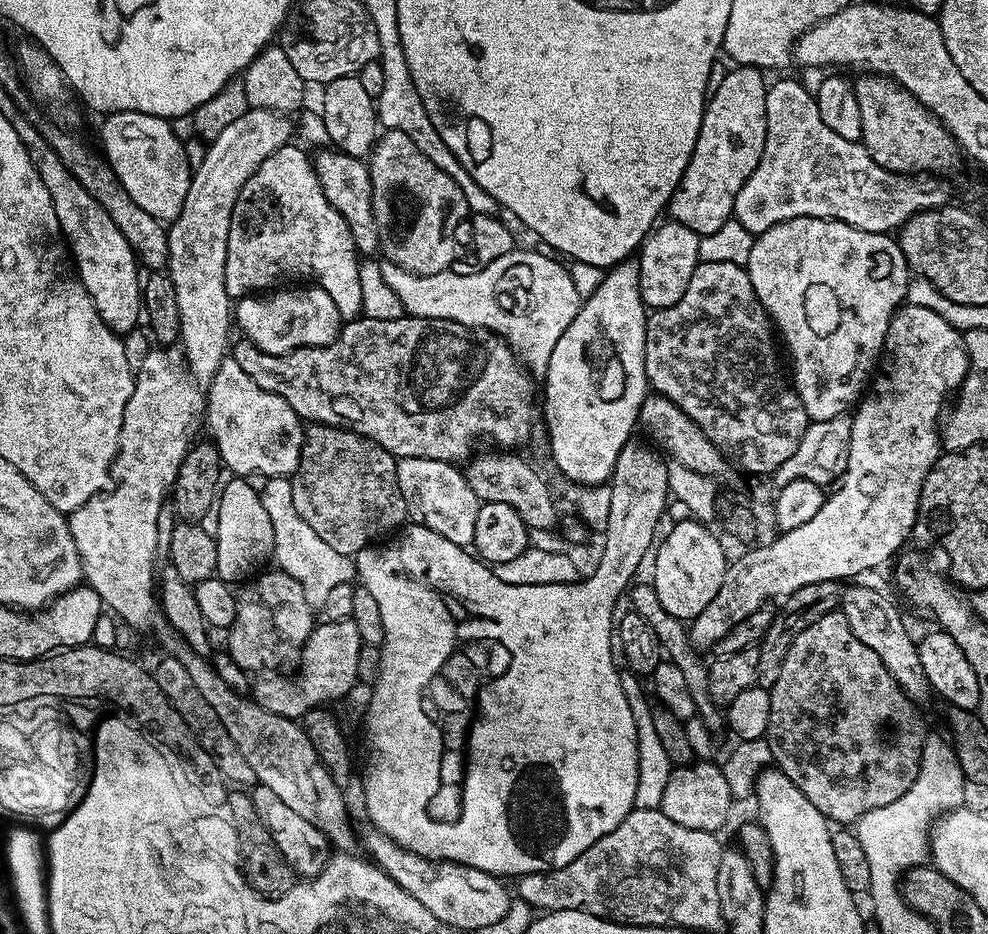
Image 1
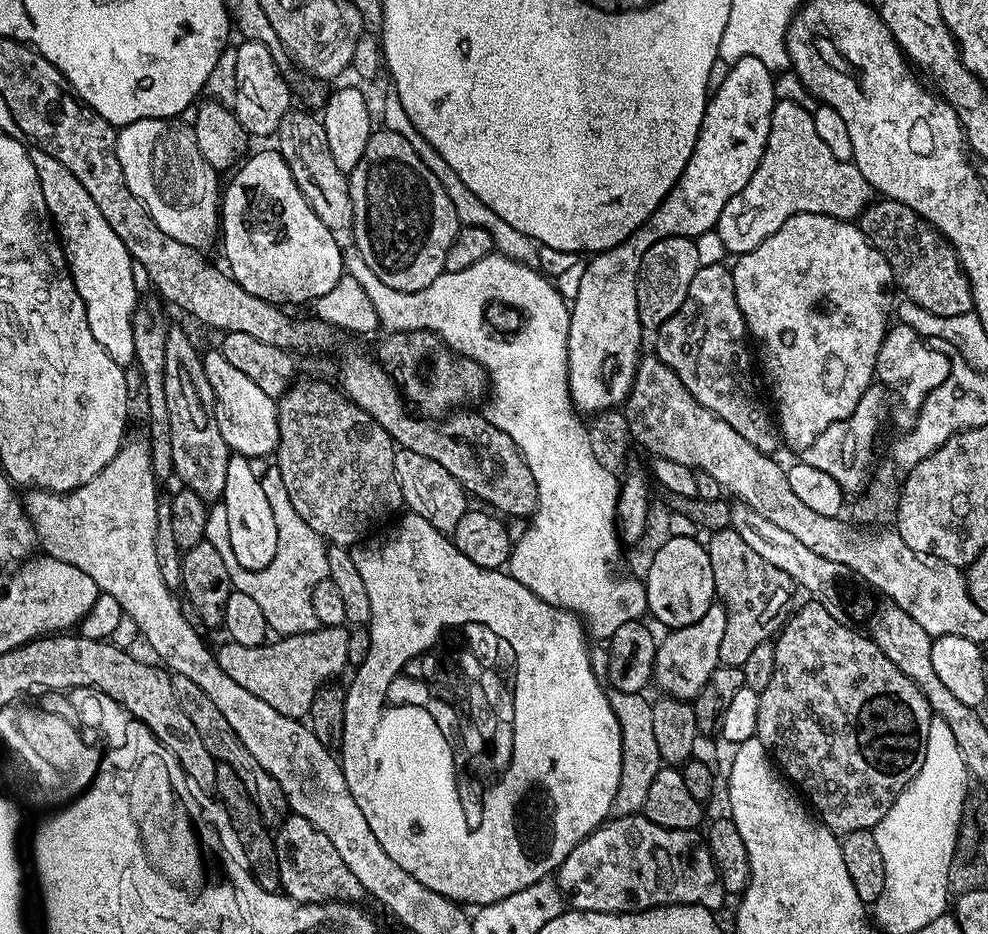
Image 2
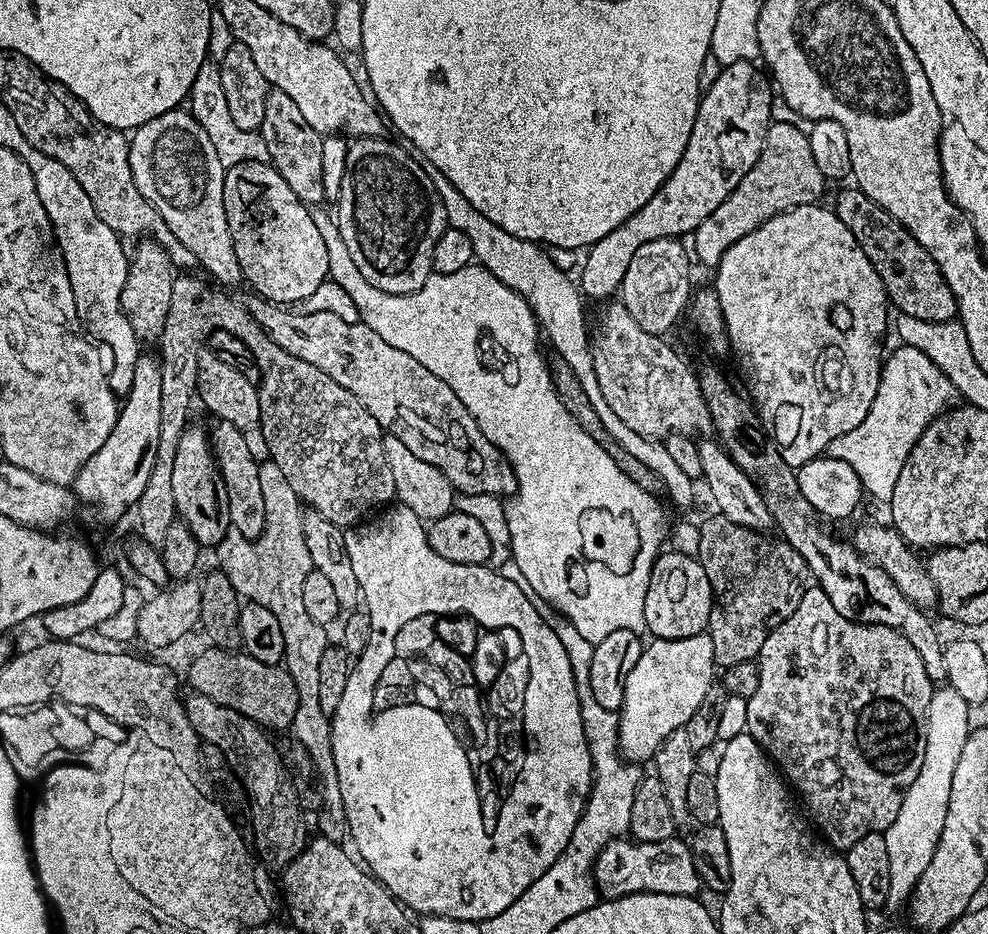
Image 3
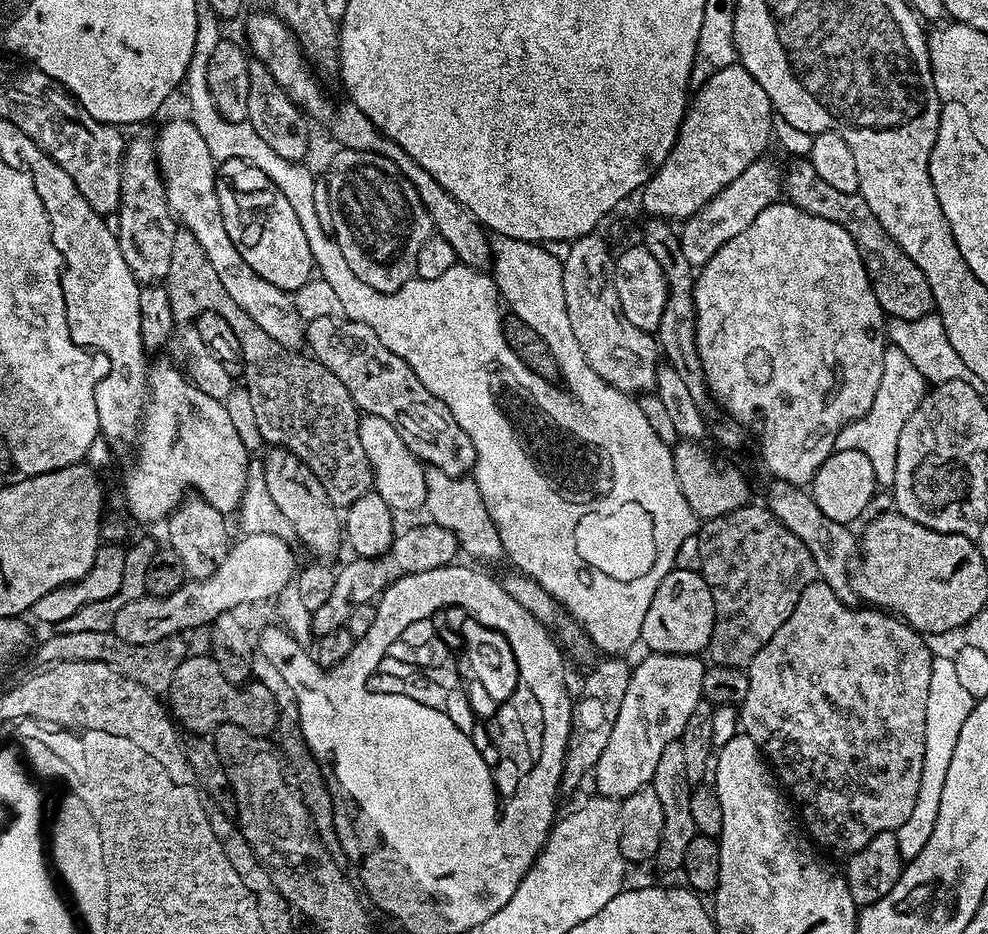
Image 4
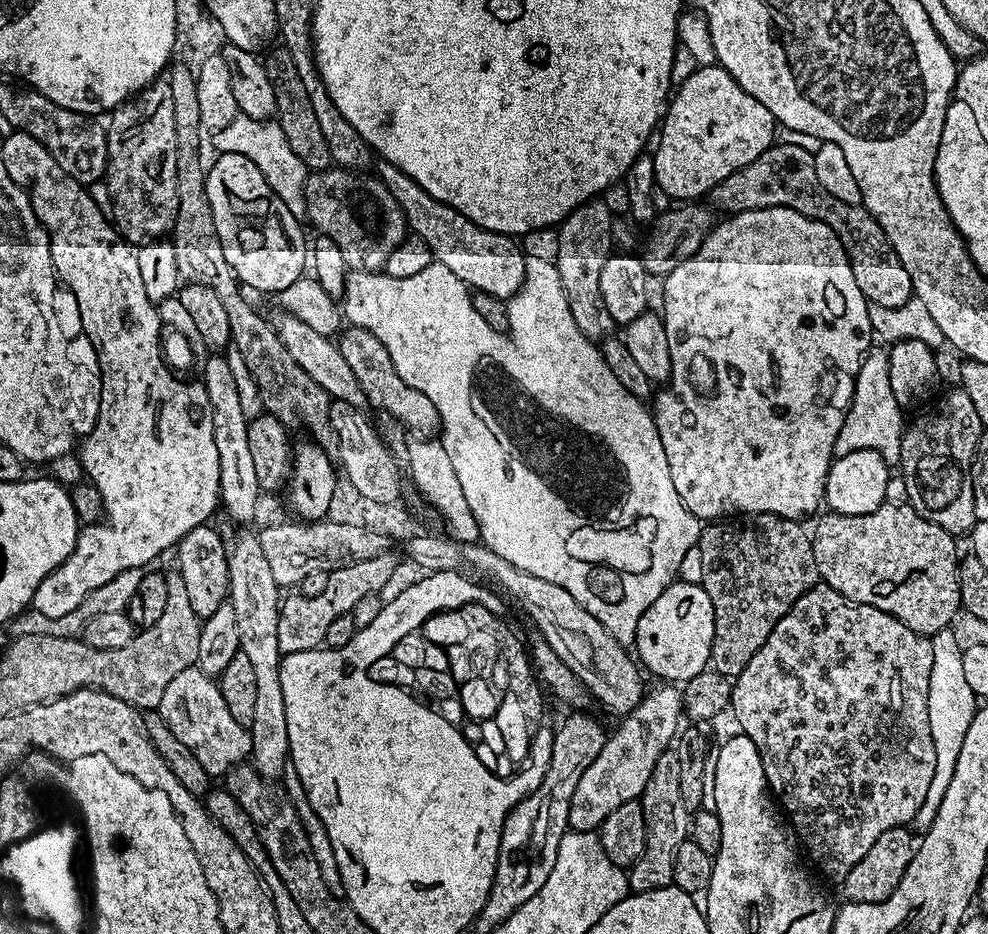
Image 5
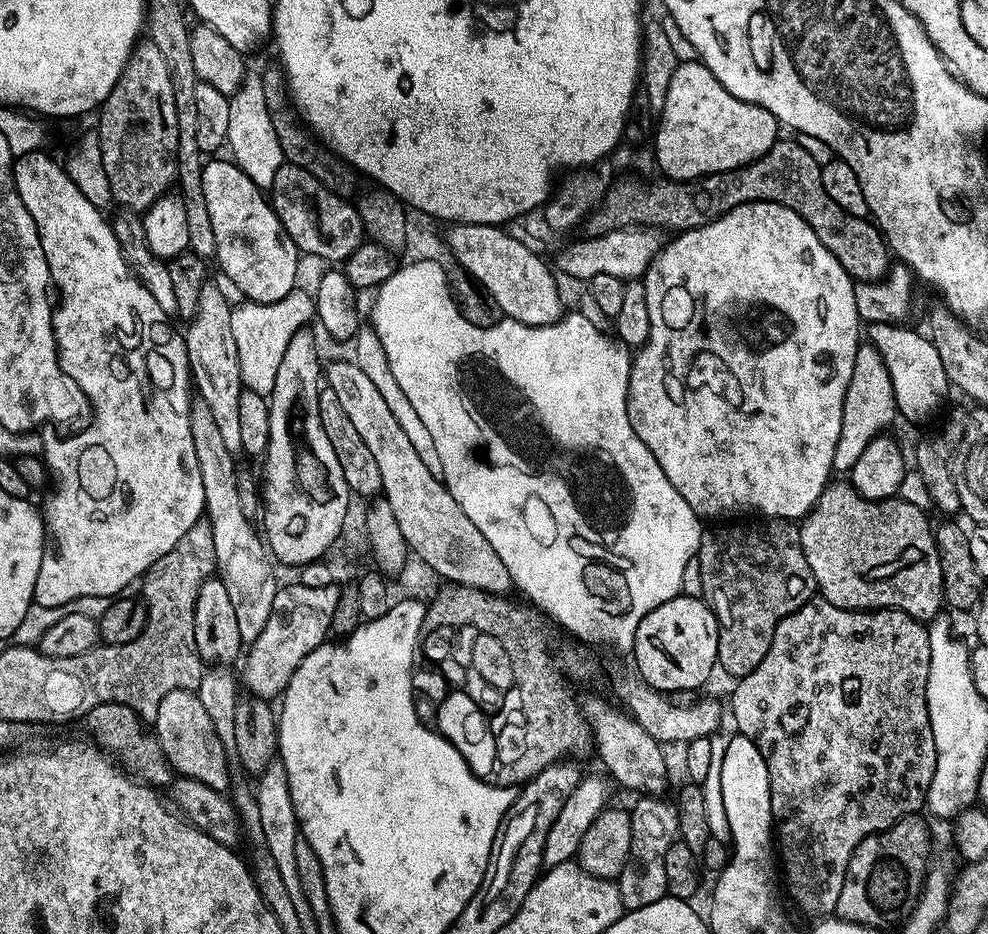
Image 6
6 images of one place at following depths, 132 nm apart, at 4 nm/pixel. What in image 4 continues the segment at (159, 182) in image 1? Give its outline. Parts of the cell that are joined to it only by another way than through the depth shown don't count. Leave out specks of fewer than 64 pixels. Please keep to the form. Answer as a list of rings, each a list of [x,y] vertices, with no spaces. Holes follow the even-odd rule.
[[[181,118],[181,120],[172,120],[169,124],[162,125],[160,133],[154,136],[154,143],[156,145],[156,165],[159,166],[160,177],[164,180],[164,189],[170,210],[177,221],[187,231],[192,232],[194,238],[198,238],[202,250],[206,250],[206,258],[210,258],[210,266],[214,266],[214,270],[218,273],[218,278],[221,280],[226,294],[230,294],[230,298],[234,298],[234,302],[238,302],[238,306],[242,306],[242,310],[246,310],[246,314],[250,314],[250,318],[254,318],[254,322],[258,322],[258,326],[262,326],[262,330],[266,330],[266,334],[270,334],[270,338],[274,338],[274,342],[293,350],[299,349],[306,340],[306,321],[300,309],[296,307],[295,299],[278,286],[274,286],[274,282],[266,282],[266,278],[254,274],[254,270],[250,270],[250,266],[246,266],[246,258],[242,258],[242,254],[238,254],[238,246],[234,246],[234,242],[230,242],[230,234],[226,234],[226,226],[222,222],[222,210],[218,206],[218,194],[216,193],[218,161],[210,154],[202,134],[198,134],[198,130],[192,125],[191,120]]]

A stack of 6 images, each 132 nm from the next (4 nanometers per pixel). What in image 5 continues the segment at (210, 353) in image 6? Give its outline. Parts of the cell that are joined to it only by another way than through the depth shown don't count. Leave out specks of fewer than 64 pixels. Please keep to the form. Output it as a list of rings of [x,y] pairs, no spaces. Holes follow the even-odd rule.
[[[220,354],[209,355],[203,363],[204,374],[201,383],[207,392],[214,425],[214,446],[218,451],[219,488],[221,505],[236,522],[246,526],[256,516],[262,493],[258,486],[255,465],[252,461],[250,442],[247,441],[248,417],[243,413],[239,401],[238,386],[235,385],[233,371],[227,357]]]

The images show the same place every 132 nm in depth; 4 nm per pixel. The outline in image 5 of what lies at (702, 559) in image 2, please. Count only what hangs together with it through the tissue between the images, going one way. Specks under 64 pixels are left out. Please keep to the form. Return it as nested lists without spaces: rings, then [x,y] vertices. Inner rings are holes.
[[[677,579],[662,590],[637,622],[634,652],[639,663],[661,676],[661,681],[685,682],[709,667],[713,642],[714,606],[710,594],[706,594],[703,584]]]

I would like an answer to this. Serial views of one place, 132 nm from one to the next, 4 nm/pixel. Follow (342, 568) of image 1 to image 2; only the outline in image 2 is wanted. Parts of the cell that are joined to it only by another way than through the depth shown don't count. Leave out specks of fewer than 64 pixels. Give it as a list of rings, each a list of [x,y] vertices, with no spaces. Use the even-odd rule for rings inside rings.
[[[267,456],[251,457],[250,470],[254,478],[260,480],[262,490],[266,490],[266,498],[270,502],[270,511],[274,514],[274,522],[278,526],[278,550],[274,554],[274,562],[257,572],[244,568],[234,558],[228,527],[226,526],[226,510],[223,503],[216,502],[209,507],[208,521],[206,522],[206,540],[214,546],[229,570],[232,587],[237,592],[248,594],[248,590],[262,590],[264,584],[264,608],[266,622],[269,629],[277,637],[293,636],[303,632],[312,632],[321,627],[318,616],[314,614],[311,595],[315,584],[328,578],[328,549],[329,545],[302,518],[298,518],[298,510],[294,510],[294,502],[290,502],[290,494],[286,494],[286,486],[282,482],[282,474],[275,466],[270,466]]]

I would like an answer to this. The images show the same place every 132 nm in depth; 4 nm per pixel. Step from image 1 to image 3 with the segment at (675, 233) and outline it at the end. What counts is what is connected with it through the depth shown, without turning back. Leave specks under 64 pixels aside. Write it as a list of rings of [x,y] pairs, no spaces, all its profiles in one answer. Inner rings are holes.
[[[665,238],[646,242],[638,246],[634,259],[626,270],[626,278],[622,278],[619,299],[630,310],[630,318],[655,336],[664,336],[676,324],[680,315],[685,315],[694,291],[692,284],[694,265],[686,258],[681,241],[676,238]]]

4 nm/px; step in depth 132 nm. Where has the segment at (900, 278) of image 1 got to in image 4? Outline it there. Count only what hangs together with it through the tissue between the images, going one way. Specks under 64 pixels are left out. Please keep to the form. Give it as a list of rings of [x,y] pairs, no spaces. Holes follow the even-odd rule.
[[[777,202],[762,210],[762,214],[758,214],[758,218],[754,218],[754,222],[750,222],[742,234],[730,238],[730,242],[726,242],[726,246],[722,246],[718,254],[714,254],[714,258],[710,258],[710,262],[699,269],[692,293],[696,307],[696,345],[702,358],[702,370],[709,393],[729,417],[745,418],[751,412],[760,415],[760,452],[764,455],[765,466],[773,472],[771,475],[775,479],[797,486],[811,485],[822,462],[826,462],[826,458],[832,455],[838,434],[847,424],[862,418],[866,410],[870,410],[874,394],[878,394],[878,381],[882,378],[886,317],[878,306],[878,298],[874,298],[874,290],[868,281],[866,266],[858,254],[858,246],[854,246],[854,238],[850,238],[850,234],[846,234],[838,222],[806,214],[806,210],[795,208],[787,202]]]

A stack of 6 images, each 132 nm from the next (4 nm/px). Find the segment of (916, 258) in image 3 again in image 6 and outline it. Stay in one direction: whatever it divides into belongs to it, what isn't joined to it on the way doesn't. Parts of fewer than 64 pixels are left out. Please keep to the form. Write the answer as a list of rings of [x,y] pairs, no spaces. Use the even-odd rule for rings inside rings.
[[[780,138],[757,160],[743,164],[741,168],[701,176],[698,180],[659,178],[645,182],[640,178],[620,178],[612,189],[609,187],[605,191],[603,204],[584,221],[582,228],[588,236],[633,226],[661,230],[701,228],[738,206],[769,200],[771,204],[781,204],[801,216],[812,227],[814,234],[818,234],[818,242],[822,242],[822,246],[826,246],[826,250],[838,258],[853,281],[883,280],[890,267],[887,240],[871,219],[846,214],[846,210],[842,210],[838,202],[826,194],[826,186],[822,186],[821,167],[816,157],[806,154],[806,150],[802,150],[795,139]]]

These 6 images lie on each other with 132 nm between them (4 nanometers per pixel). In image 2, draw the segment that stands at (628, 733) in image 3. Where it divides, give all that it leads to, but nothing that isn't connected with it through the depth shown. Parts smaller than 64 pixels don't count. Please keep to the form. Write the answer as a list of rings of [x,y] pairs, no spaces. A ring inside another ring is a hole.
[[[713,602],[710,610],[698,622],[690,626],[671,629],[665,640],[661,639],[656,646],[656,664],[652,668],[655,687],[660,687],[661,693],[679,700],[691,702],[706,686],[710,674],[719,665],[718,648],[721,645],[722,634],[726,627],[726,610],[723,603]]]

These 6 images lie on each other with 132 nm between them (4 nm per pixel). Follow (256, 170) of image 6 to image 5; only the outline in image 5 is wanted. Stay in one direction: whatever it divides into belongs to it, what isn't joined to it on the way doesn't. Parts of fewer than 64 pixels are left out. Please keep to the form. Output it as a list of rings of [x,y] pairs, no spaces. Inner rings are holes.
[[[238,114],[226,130],[218,130],[214,134],[216,140],[217,153],[229,152],[230,154],[242,154],[242,158],[250,158],[258,170],[270,182],[274,194],[282,198],[286,210],[294,214],[297,218],[304,216],[304,183],[308,177],[310,169],[304,165],[302,158],[290,150],[290,142],[282,134],[279,124],[267,120],[256,120],[253,116]]]

